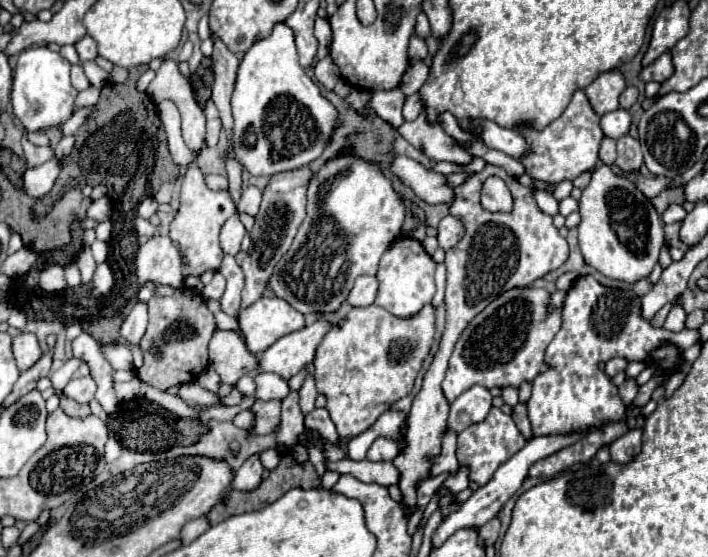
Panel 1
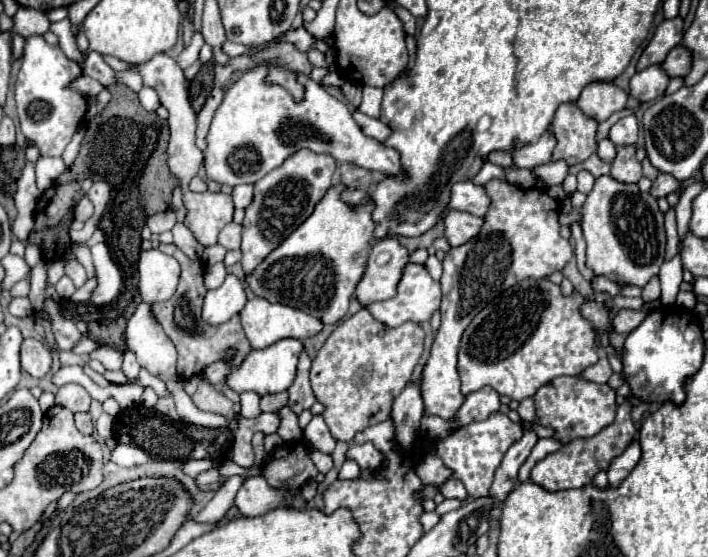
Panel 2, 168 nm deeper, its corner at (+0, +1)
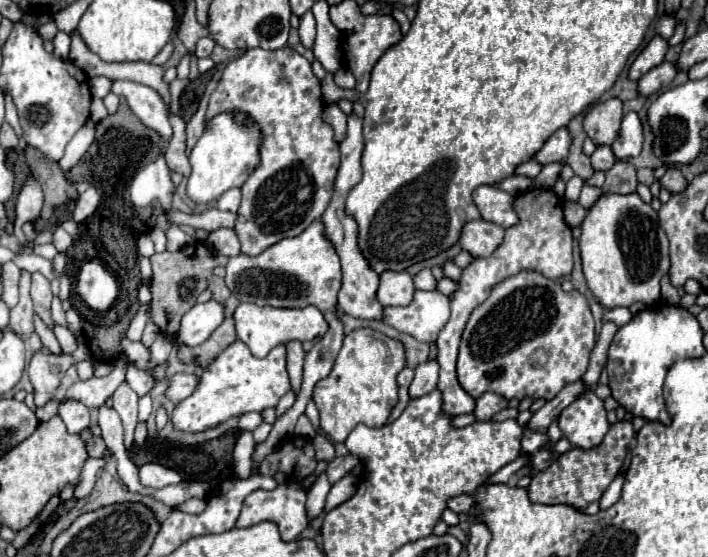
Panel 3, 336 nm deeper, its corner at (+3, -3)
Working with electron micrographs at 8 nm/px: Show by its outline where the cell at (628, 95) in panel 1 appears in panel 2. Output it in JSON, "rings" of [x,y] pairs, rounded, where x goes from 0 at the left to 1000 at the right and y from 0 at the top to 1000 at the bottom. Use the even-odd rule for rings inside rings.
{"rings":[[[925,115],[908,129],[900,129],[891,140],[891,172],[905,183],[922,183],[939,169],[942,151],[945,151],[942,129],[934,122],[934,115]]]}

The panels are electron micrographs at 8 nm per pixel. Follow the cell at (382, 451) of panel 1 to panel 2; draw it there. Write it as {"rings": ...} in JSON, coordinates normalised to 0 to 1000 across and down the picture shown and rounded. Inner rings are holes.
{"rings":[[[524,794],[496,797],[487,822],[501,826],[510,837],[510,844],[532,844],[541,829],[541,819],[535,815],[535,808],[530,808],[530,801],[524,801]]]}

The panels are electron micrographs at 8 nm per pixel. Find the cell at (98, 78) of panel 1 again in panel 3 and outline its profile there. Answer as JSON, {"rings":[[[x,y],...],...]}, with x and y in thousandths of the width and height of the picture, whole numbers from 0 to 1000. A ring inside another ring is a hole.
{"rings":[[[82,57],[73,75],[76,75],[76,101],[85,104],[85,108],[96,108],[96,97],[99,97],[99,65],[93,57]]]}

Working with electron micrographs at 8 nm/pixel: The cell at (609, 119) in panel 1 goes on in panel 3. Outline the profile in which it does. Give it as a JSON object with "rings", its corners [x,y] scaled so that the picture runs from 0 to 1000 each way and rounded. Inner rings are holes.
{"rings":[[[890,201],[879,212],[879,223],[876,223],[876,237],[864,259],[864,269],[870,276],[873,287],[884,287],[884,284],[893,284],[893,280],[901,280],[904,269],[907,269],[907,223],[901,215],[901,205],[898,201]]]}

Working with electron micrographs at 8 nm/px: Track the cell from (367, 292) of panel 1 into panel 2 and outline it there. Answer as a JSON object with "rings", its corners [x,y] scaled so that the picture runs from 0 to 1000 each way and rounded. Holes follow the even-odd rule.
{"rings":[[[549,427],[547,434],[532,434],[521,456],[516,492],[504,510],[504,539],[518,549],[524,542],[555,535],[575,474],[578,456],[564,431]]]}

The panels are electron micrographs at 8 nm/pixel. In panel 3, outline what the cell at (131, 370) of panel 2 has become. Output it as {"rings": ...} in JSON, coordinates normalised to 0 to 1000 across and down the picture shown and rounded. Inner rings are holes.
{"rings":[[[175,682],[164,697],[164,704],[158,707],[158,718],[161,718],[161,736],[169,743],[172,761],[175,761],[178,811],[184,811],[184,804],[189,797],[189,768],[192,768],[192,758],[195,758],[195,707]]]}

